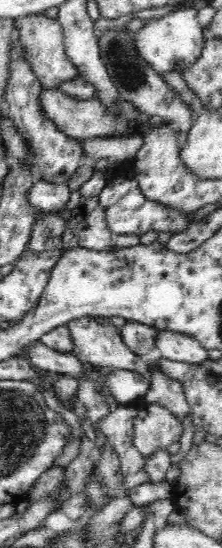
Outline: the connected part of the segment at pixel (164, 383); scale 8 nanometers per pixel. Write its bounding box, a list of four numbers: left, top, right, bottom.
[144,363,192,419]

